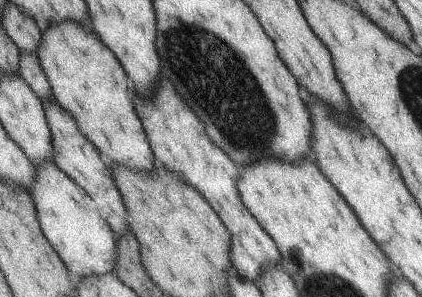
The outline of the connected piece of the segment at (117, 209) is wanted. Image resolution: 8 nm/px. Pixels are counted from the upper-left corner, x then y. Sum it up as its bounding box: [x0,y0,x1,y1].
[43,100,129,236]

